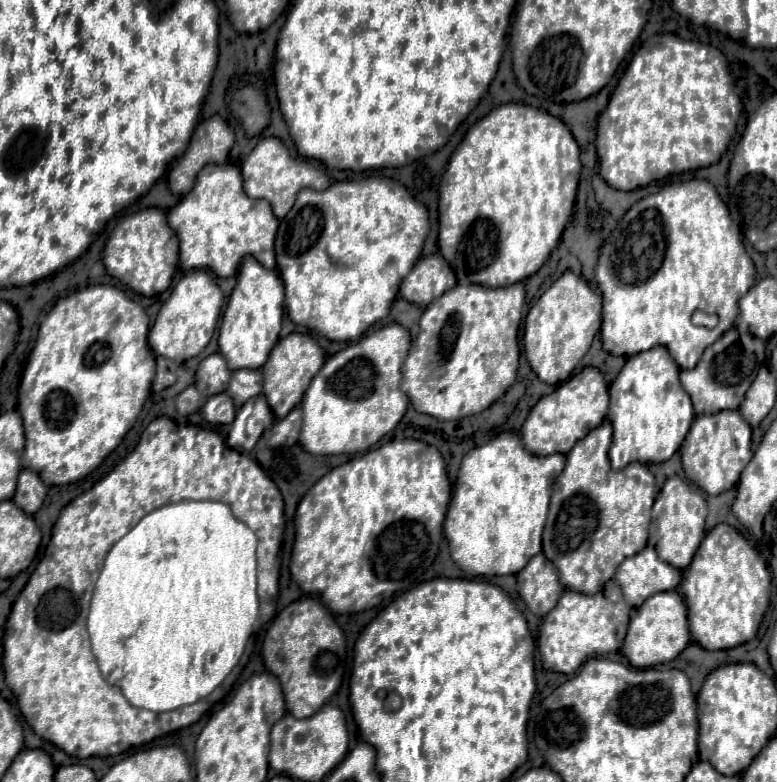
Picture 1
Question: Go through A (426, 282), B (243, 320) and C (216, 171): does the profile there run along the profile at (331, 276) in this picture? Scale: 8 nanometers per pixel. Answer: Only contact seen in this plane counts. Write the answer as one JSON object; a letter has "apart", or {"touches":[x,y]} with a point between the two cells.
{"A":{"touches":[407,274]},"B":{"touches":[284,290]},"C":{"touches":[274,244]}}

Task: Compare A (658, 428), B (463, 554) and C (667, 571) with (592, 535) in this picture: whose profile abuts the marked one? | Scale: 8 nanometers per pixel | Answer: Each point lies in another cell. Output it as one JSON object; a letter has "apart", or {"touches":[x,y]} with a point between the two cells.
{"A":{"touches":[609,449]},"B":{"touches":[549,503]},"C":{"touches":[636,552]}}

